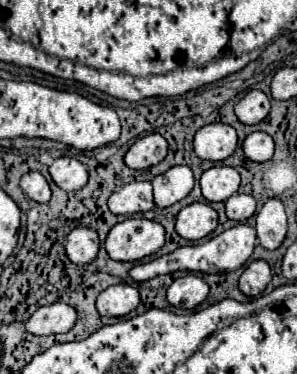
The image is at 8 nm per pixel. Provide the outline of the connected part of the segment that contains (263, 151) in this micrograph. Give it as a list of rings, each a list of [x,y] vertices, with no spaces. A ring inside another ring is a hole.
[[[250,133],[244,143],[242,143],[242,149],[244,149],[244,155],[250,159],[250,161],[256,161],[256,163],[264,163],[268,159],[272,159],[274,155],[274,141],[268,133]]]

